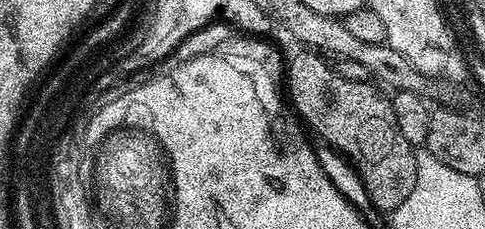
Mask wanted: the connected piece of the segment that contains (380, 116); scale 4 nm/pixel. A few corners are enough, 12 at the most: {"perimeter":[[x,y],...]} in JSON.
{"perimeter":[[311,53],[285,80],[298,118],[355,166],[377,210],[417,181],[390,98]]}

